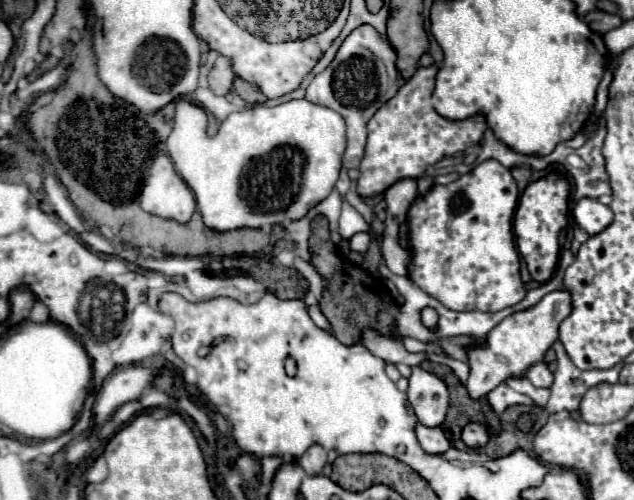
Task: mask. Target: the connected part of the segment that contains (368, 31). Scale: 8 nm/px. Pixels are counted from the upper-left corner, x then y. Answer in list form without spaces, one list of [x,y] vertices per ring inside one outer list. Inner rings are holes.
[[[372,25],[356,27],[338,49],[334,61],[318,73],[306,89],[306,99],[338,111],[348,127],[348,149],[342,157],[346,169],[358,167],[366,147],[366,123],[398,91],[396,49]]]

